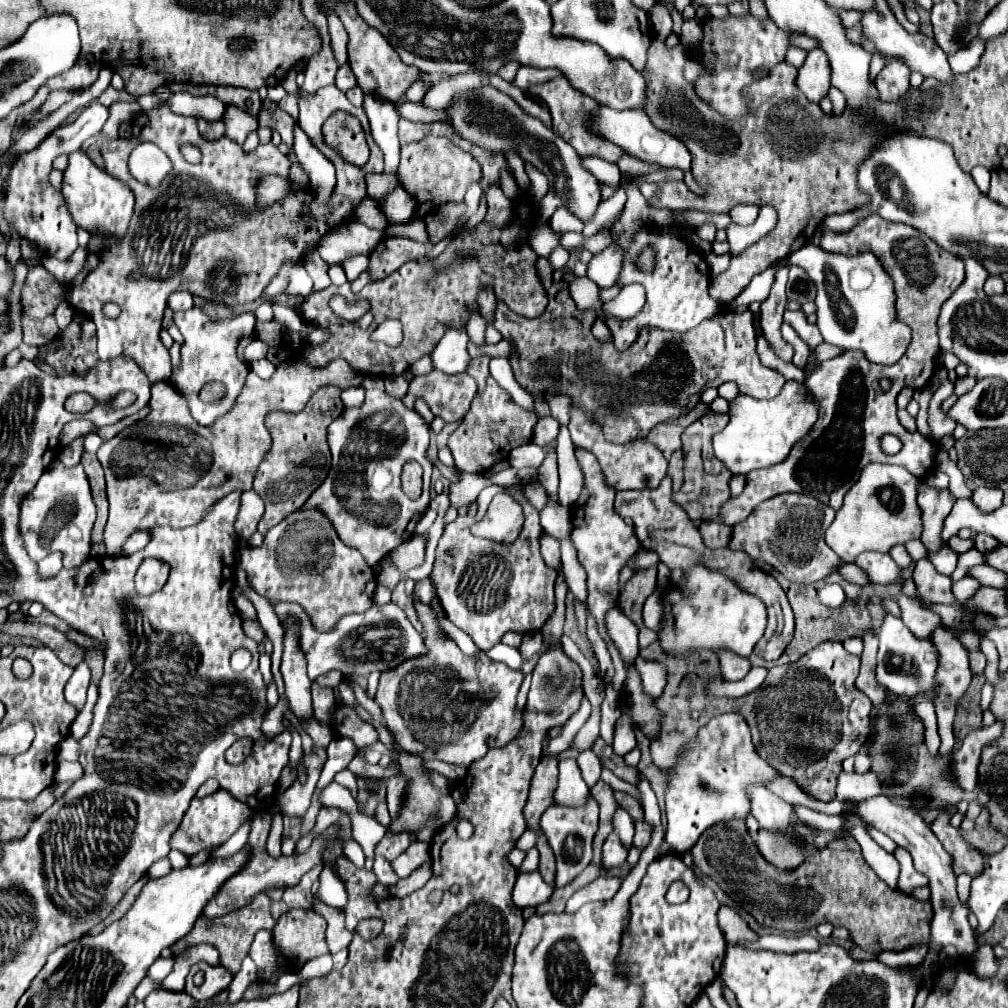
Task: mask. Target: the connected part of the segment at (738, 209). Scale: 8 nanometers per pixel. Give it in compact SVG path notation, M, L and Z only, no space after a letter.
M736 205L730 211L732 221L738 223L738 225L750 225L752 219L756 219L756 215L758 215L758 207L756 205Z

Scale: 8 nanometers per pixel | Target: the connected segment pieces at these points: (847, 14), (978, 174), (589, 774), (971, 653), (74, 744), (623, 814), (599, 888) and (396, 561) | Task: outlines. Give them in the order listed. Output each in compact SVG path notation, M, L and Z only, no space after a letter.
M840 9L838 15L842 17L842 25L844 27L858 27L860 25L860 19L862 19L862 13L858 11L846 11L846 9Z
M978 167L970 171L974 183L980 187L980 191L984 191L984 195L988 195L988 187L990 187L990 171L986 167Z
M588 749L588 751L582 751L576 761L582 771L582 779L588 783L588 787L594 787L596 781L600 779L600 769L602 769L600 759L594 755L594 751Z
M968 649L968 657L970 657L970 663L972 663L972 677L982 675L984 665L986 665L984 653L980 649Z
M71 736L64 738L57 749L57 758L75 762L80 755L81 747L79 743Z
M618 807L618 811L614 813L614 831L620 835L620 839L622 839L622 843L624 843L626 847L632 845L634 821L632 821L632 817L628 815L628 811L622 809L622 807Z
M600 875L598 879L594 879L590 885L582 887L580 891L576 891L568 905L566 905L566 911L568 913L574 913L578 911L582 905L586 903L592 903L592 901L608 901L616 895L616 891L620 889L620 883L622 879L616 879L616 877L606 877L606 875Z
M426 537L408 539L406 543L396 547L396 551L392 551L388 555L388 561L396 566L401 573L406 573L408 569L422 563L422 559L424 559L424 543L426 543Z

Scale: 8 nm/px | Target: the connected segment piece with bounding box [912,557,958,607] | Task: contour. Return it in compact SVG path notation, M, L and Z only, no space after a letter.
M927 557L915 563L913 581L918 597L928 605L958 605L952 595L952 579L940 575Z

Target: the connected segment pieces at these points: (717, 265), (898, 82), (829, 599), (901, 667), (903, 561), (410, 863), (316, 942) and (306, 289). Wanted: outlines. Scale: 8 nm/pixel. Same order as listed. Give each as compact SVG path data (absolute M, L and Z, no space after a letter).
M710 253L706 257L708 265L710 265L710 275L716 277L720 273L724 273L728 269L728 263L730 263L730 255L716 255L716 253Z
M890 59L878 73L876 87L882 101L898 101L910 89L910 69L902 61Z
M832 583L832 585L824 585L822 589L818 589L818 599L828 607L838 609L846 601L846 595L838 583Z
M884 615L884 621L880 629L876 631L880 649L878 649L878 679L888 687L894 695L908 695L914 697L916 693L926 693L928 699L932 699L932 687L934 687L934 673L938 667L938 653L934 645L930 645L926 639L918 639L912 635L912 631L894 615Z
M896 545L896 547L892 547L890 555L894 557L896 563L900 563L900 567L910 567L910 565L912 565L912 559L910 559L910 555L906 553L904 545Z
M410 843L410 847L392 861L392 869L394 873L404 879L408 877L412 871L416 871L422 863L426 863L430 859L430 845L428 843Z
M292 909L276 921L272 937L294 971L308 959L328 953L324 933L326 921L316 911Z
M304 267L292 269L292 273L288 275L288 281L288 286L284 289L286 295L292 294L304 299L310 295L310 291L312 291L312 279L306 273Z

